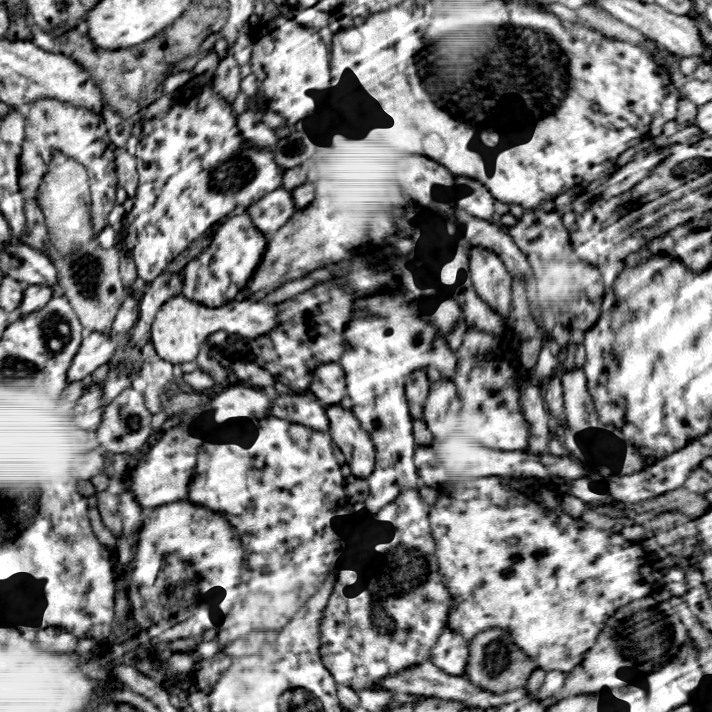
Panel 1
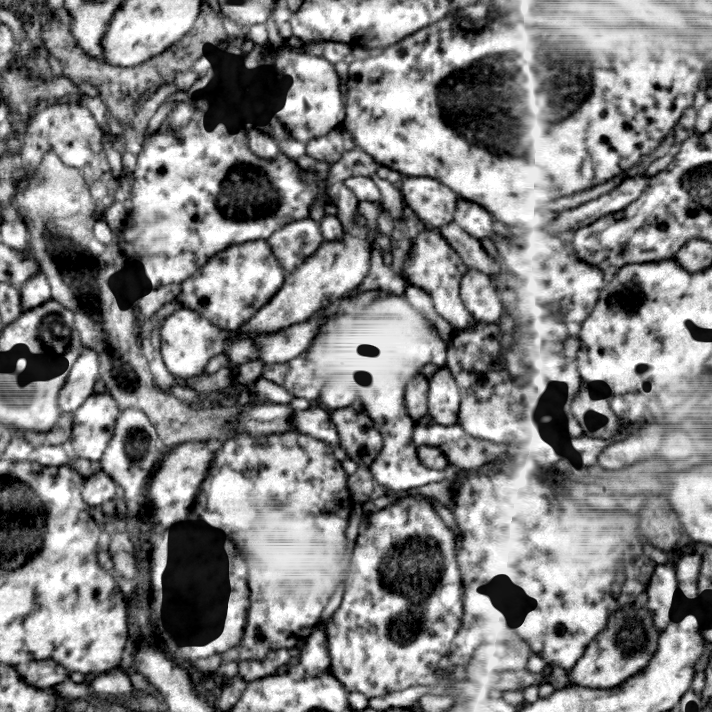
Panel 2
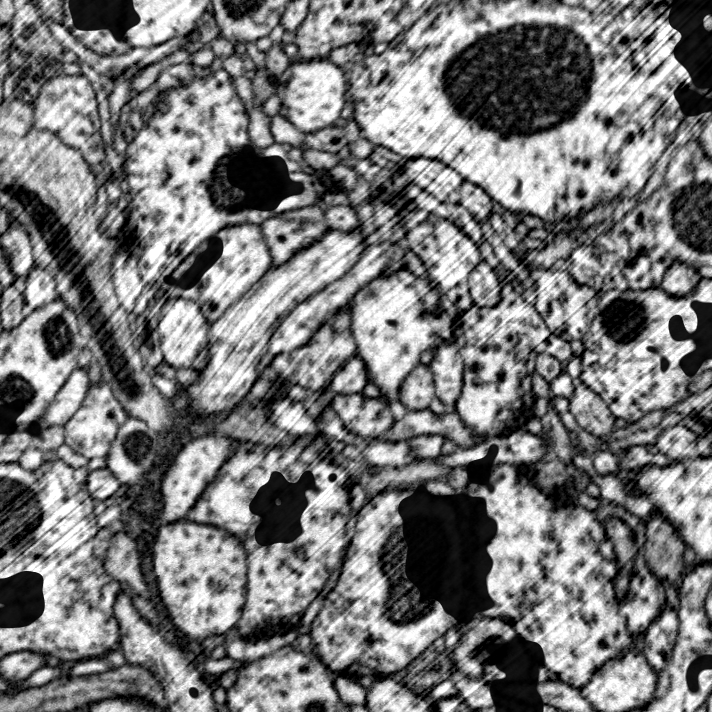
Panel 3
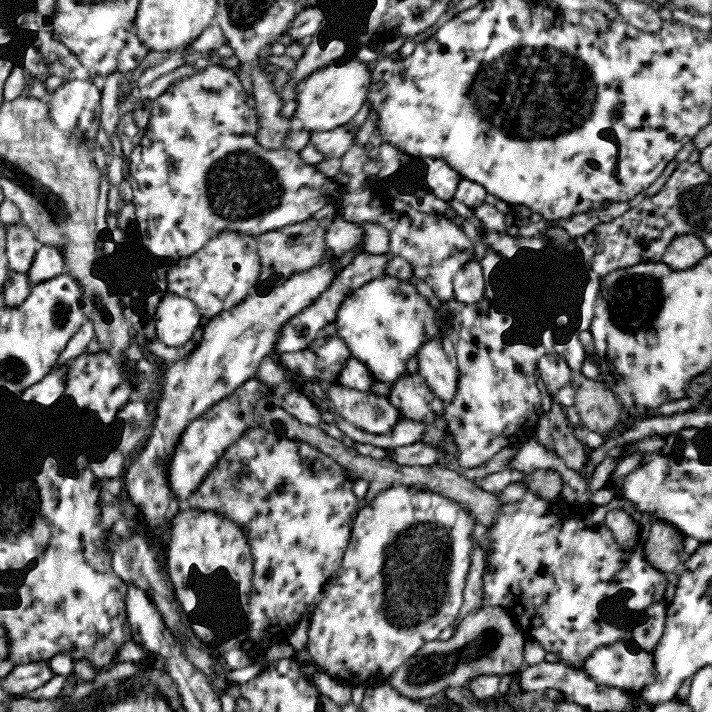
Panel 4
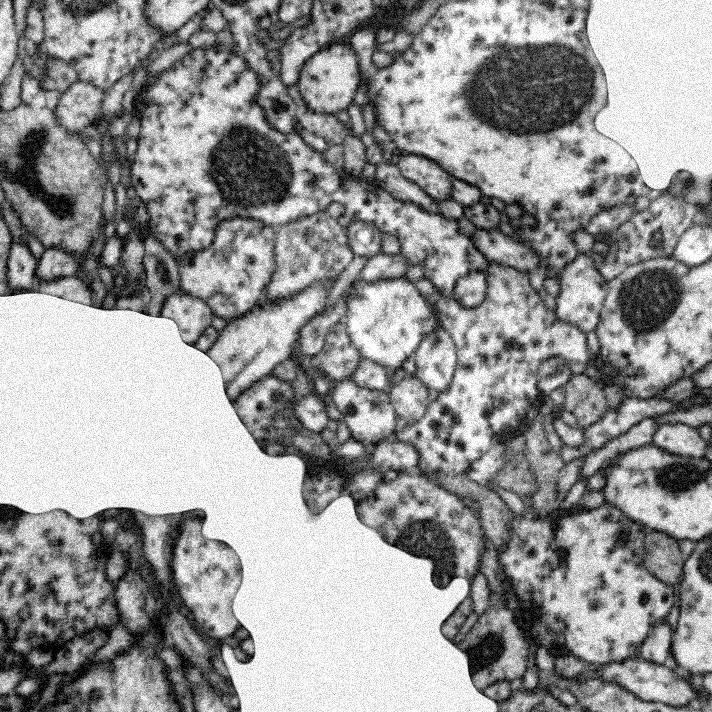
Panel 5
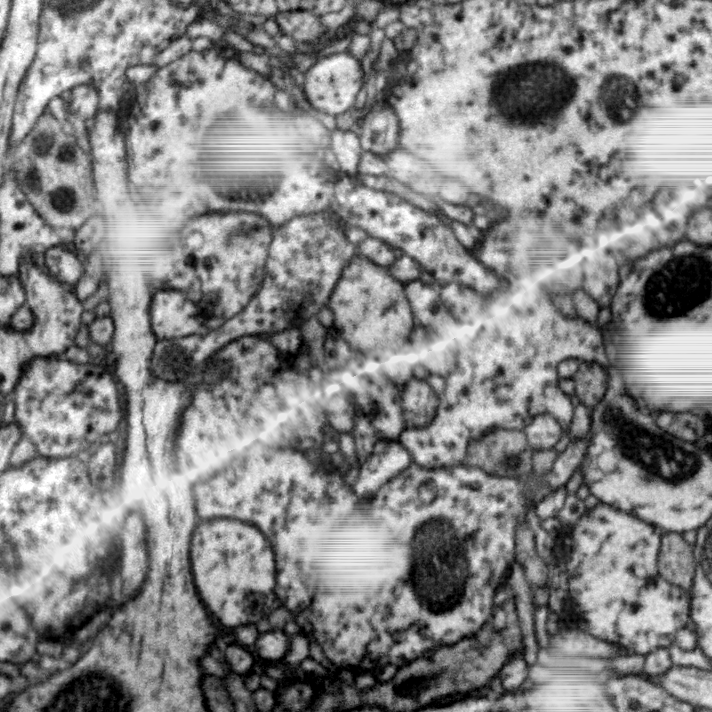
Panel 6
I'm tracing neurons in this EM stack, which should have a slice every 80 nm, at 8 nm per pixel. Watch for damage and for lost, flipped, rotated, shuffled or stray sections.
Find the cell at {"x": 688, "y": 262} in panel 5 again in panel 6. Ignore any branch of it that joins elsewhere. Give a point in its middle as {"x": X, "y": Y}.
{"x": 709, "y": 229}

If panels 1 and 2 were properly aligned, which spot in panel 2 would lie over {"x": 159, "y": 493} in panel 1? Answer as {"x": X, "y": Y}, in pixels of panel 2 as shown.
{"x": 161, "y": 517}

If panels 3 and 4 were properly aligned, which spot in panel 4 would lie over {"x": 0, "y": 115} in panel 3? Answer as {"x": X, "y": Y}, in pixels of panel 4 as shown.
{"x": 2, "y": 118}

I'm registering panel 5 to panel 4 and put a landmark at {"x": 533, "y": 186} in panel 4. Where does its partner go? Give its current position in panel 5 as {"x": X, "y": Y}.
{"x": 534, "y": 187}

